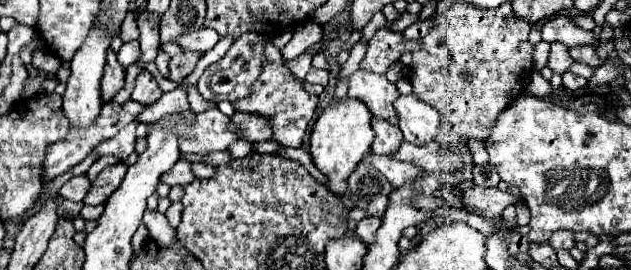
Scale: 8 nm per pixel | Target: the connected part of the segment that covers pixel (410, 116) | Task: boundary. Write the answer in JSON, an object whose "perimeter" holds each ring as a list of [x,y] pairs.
{"perimeter":[[[400,95],[394,103],[396,115],[400,117],[400,131],[404,133],[404,139],[414,145],[424,145],[434,141],[438,127],[440,127],[440,113],[424,103],[420,97],[412,95]]]}

